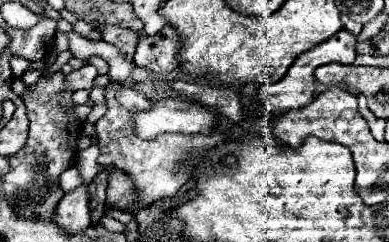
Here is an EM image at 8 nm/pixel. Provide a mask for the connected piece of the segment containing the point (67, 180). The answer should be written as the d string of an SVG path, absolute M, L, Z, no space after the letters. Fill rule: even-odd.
M68 167L68 171L64 171L62 175L60 175L60 187L64 189L64 193L70 193L70 191L74 191L78 185L82 185L84 181L82 181L82 177L80 177L80 173L78 173L78 169L76 167Z

